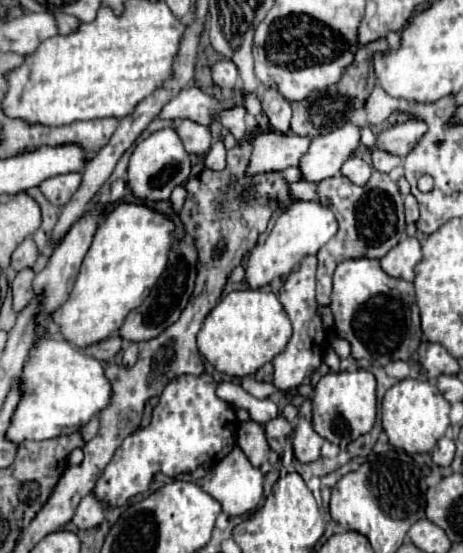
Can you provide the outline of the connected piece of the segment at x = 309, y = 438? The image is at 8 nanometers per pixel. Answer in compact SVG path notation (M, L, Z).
M304 401L298 413L298 425L294 429L294 455L302 463L310 463L320 459L320 447L324 439L312 427L312 403Z

